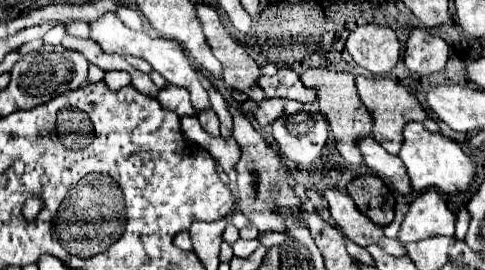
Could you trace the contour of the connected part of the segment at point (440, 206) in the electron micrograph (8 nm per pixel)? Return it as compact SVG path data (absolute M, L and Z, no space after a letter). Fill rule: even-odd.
M426 190L408 208L400 226L400 242L418 242L432 236L454 236L456 212L440 192Z

